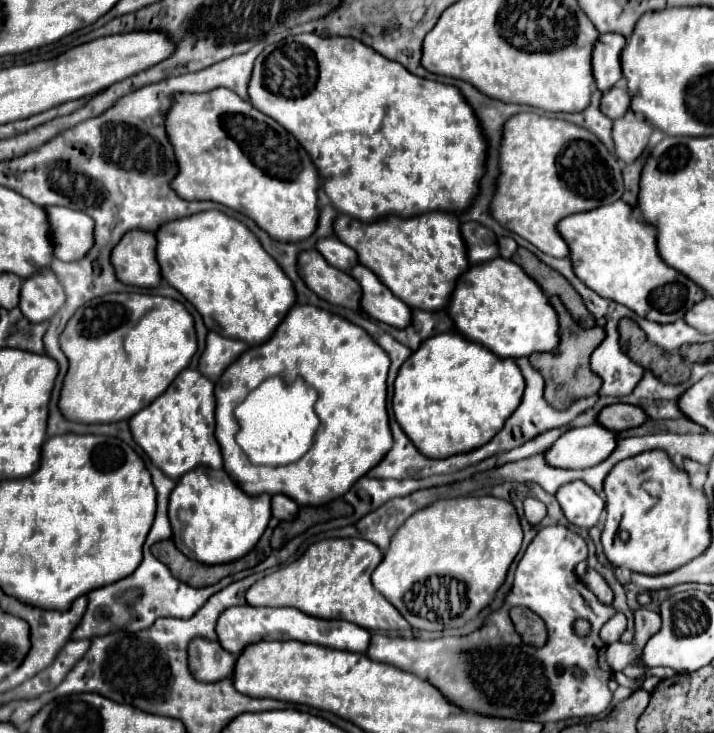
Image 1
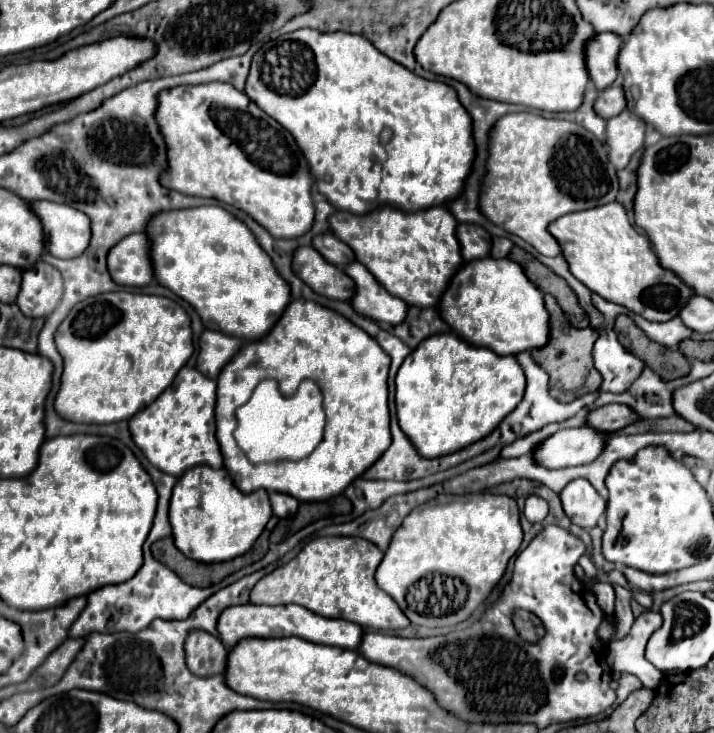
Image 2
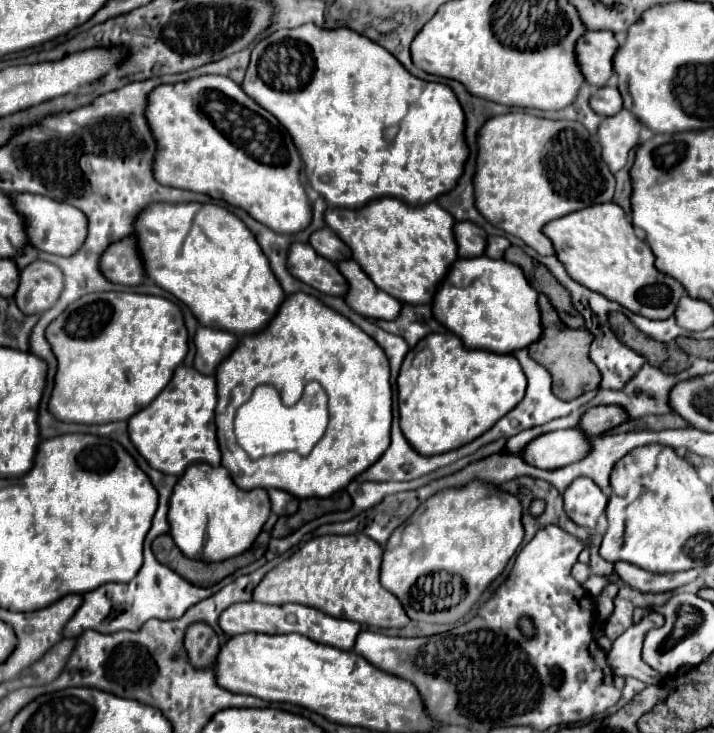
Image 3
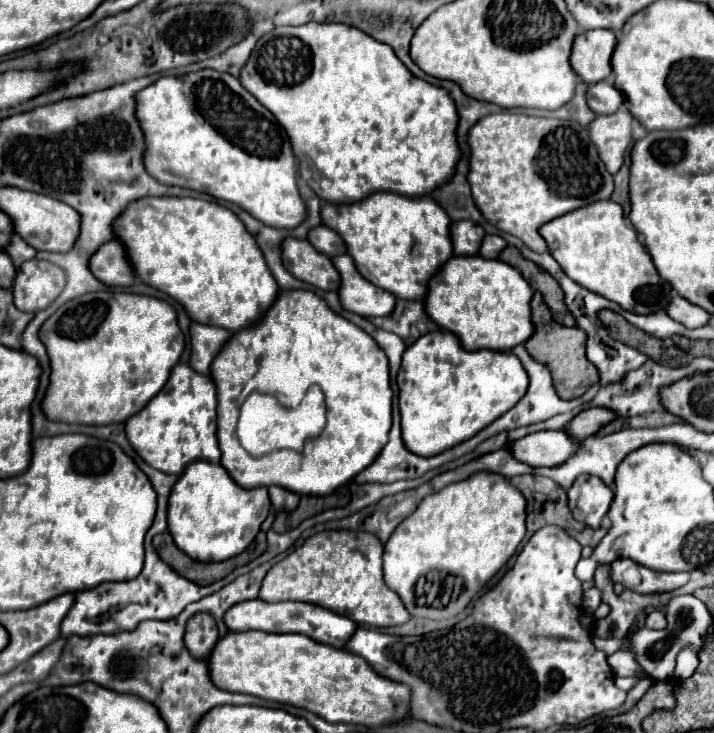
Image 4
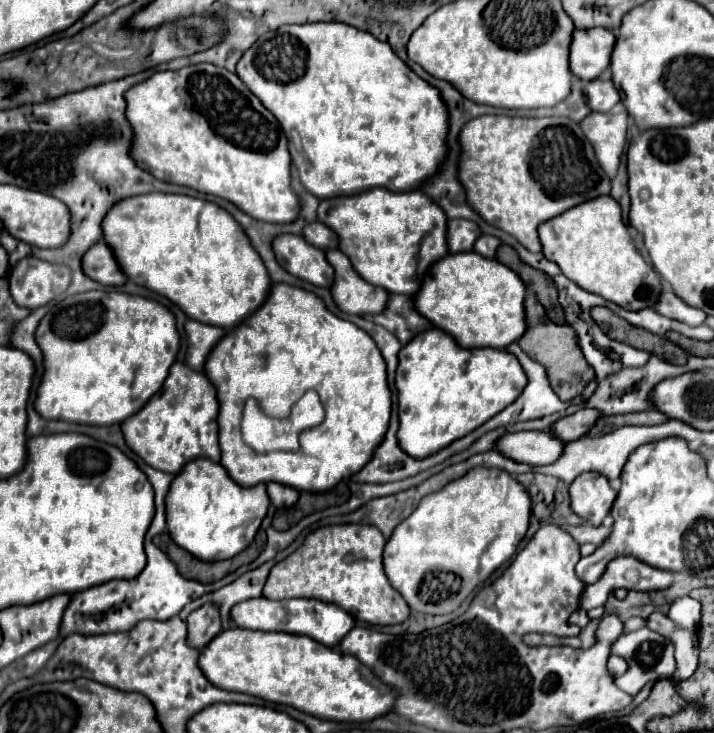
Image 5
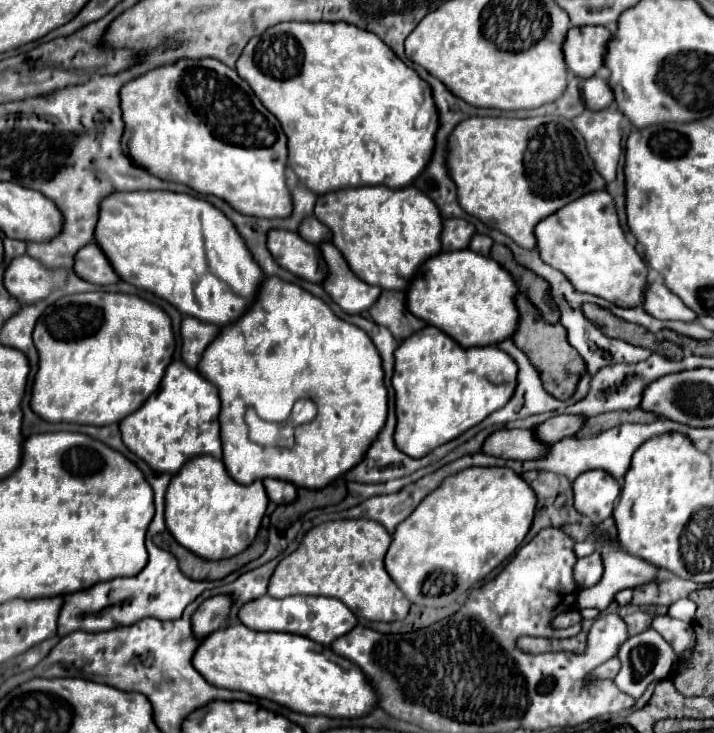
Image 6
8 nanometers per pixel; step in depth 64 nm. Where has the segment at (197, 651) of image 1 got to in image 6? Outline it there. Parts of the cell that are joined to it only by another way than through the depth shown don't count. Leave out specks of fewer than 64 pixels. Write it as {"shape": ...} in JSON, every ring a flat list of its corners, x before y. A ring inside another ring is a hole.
{"shape":[[220,594,220,596,212,596,208,600,204,600,200,604,200,608,196,610,196,614,192,616,192,628,196,630,194,634,202,640,208,634,216,632,228,618,230,614,230,606,232,606,232,596,230,594]]}

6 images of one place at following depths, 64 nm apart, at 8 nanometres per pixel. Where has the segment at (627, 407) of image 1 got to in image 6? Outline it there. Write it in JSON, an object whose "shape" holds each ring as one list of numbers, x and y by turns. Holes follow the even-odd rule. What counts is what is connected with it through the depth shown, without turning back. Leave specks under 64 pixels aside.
{"shape":[[558,414,558,416,552,416,546,422,538,424,534,428,534,436,544,444,554,444,554,442,558,442,562,438,574,436,580,430,582,422,584,422,584,416]]}

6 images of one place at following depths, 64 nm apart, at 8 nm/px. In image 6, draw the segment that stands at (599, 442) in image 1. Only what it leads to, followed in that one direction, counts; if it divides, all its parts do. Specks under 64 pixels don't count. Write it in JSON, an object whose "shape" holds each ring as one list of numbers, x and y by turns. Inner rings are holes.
{"shape":[[508,428,492,432,482,444,482,452,514,460,542,458,546,456,546,448,548,448,546,444,540,444,540,440,534,438,532,430,508,430]]}

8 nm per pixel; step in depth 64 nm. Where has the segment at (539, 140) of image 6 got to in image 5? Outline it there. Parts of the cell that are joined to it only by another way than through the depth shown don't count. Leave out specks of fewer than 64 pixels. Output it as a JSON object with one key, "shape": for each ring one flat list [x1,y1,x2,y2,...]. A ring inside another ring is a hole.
{"shape":[[478,116,466,122,458,136,458,178,466,190,468,206,476,210,488,224,514,236,530,252,540,252,536,228,562,214,564,210,592,200,600,194,610,194,610,178,600,170,592,144,570,118,510,118,510,116]]}

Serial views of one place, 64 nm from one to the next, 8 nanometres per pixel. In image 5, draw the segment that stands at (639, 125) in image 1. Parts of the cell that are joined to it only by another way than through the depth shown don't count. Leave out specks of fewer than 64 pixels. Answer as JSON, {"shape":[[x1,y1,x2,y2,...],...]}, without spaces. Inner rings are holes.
{"shape":[[624,110,616,114,590,112,580,122,580,128,584,130,584,136,592,142,600,168,604,168,608,178,616,176,620,156,626,144,626,124,628,124,628,114]]}

